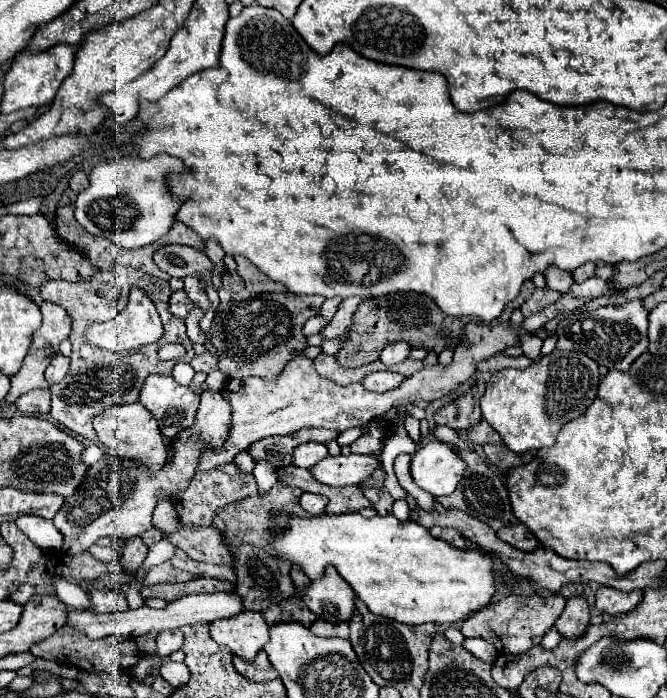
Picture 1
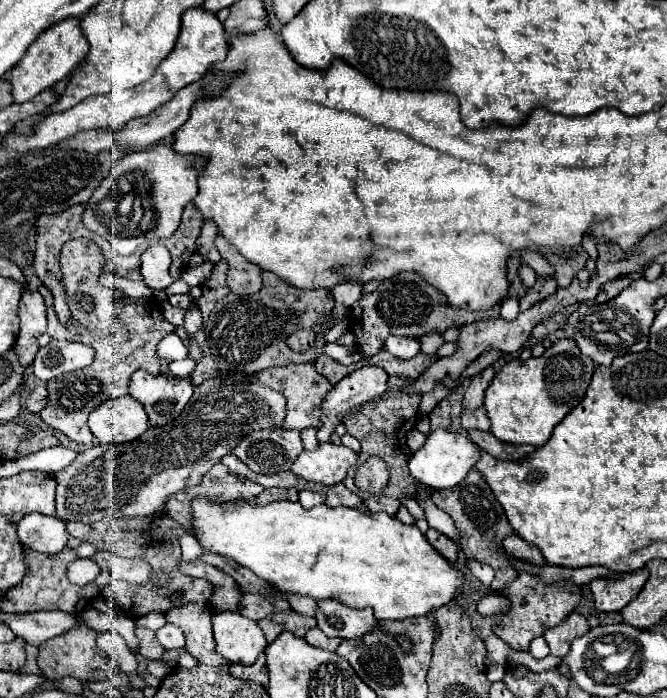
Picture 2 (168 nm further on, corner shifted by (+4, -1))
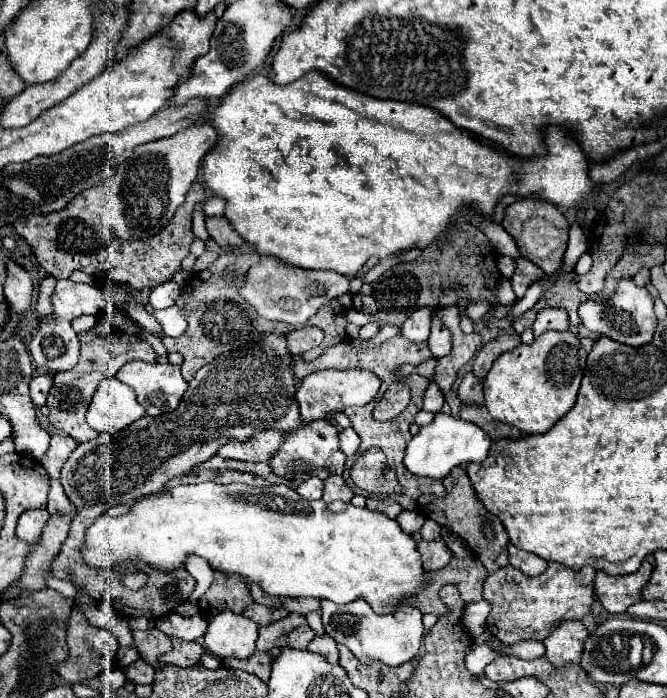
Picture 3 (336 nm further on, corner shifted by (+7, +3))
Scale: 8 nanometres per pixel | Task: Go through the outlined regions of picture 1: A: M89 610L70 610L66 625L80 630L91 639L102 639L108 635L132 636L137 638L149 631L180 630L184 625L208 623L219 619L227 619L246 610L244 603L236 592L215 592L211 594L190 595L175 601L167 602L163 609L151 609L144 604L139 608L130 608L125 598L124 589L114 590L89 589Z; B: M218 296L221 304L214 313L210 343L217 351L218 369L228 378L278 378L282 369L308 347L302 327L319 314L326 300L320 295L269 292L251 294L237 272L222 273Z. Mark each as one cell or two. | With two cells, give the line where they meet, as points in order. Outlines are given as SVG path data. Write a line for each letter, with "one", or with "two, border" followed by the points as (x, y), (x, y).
A: two, border (129, 607), (124, 611), (103, 614), (97, 614), (89, 610)
B: one

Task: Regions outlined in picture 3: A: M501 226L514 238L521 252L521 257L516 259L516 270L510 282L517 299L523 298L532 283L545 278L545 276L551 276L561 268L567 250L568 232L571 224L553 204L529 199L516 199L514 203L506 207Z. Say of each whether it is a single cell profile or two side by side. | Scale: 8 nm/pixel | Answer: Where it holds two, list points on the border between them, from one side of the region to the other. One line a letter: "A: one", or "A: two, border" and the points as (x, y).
A: two, border (521, 257), (525, 257), (535, 263), (545, 275)

